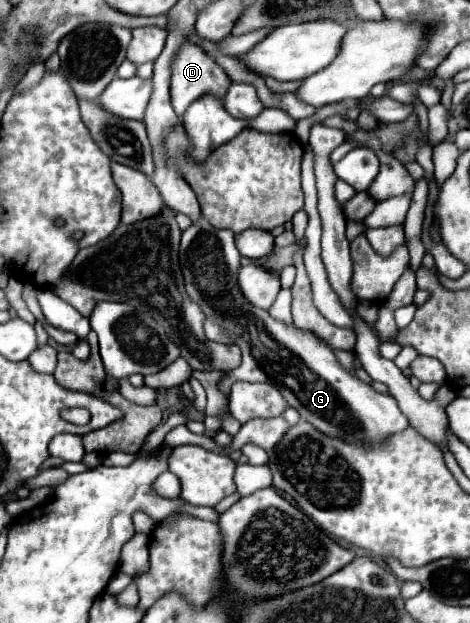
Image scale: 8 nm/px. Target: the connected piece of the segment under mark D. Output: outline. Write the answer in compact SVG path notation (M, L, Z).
M184 43L178 49L178 53L176 53L174 61L172 61L170 71L172 71L172 77L170 77L170 99L172 99L172 107L174 107L174 111L178 115L182 115L188 109L188 105L192 101L196 101L198 97L202 97L204 93L214 93L216 97L222 99L224 91L228 89L228 83L230 83L228 75L222 71L222 67L218 67L216 61L212 57L208 57L194 43Z

